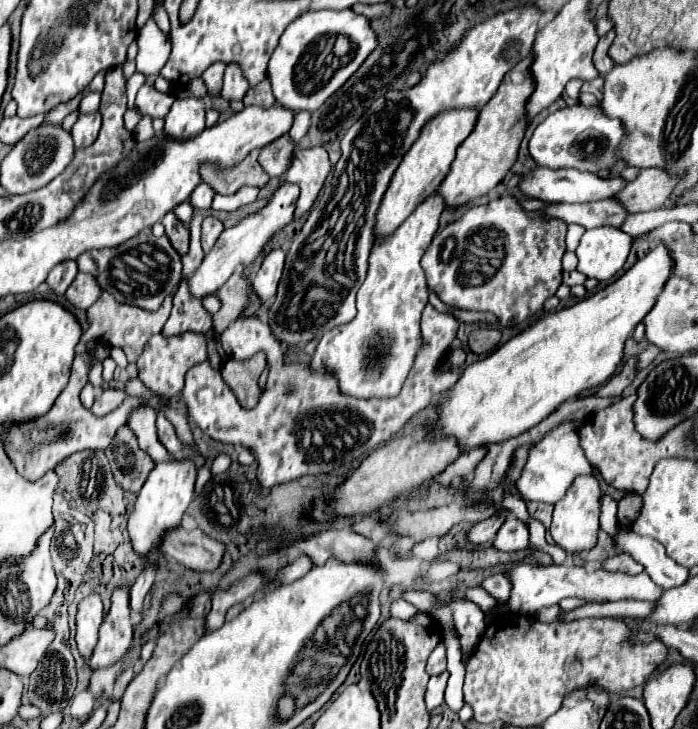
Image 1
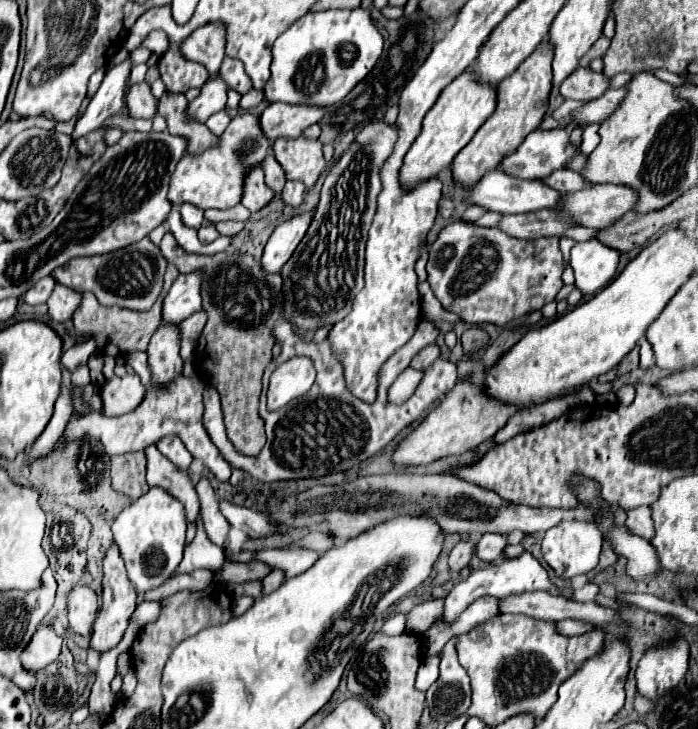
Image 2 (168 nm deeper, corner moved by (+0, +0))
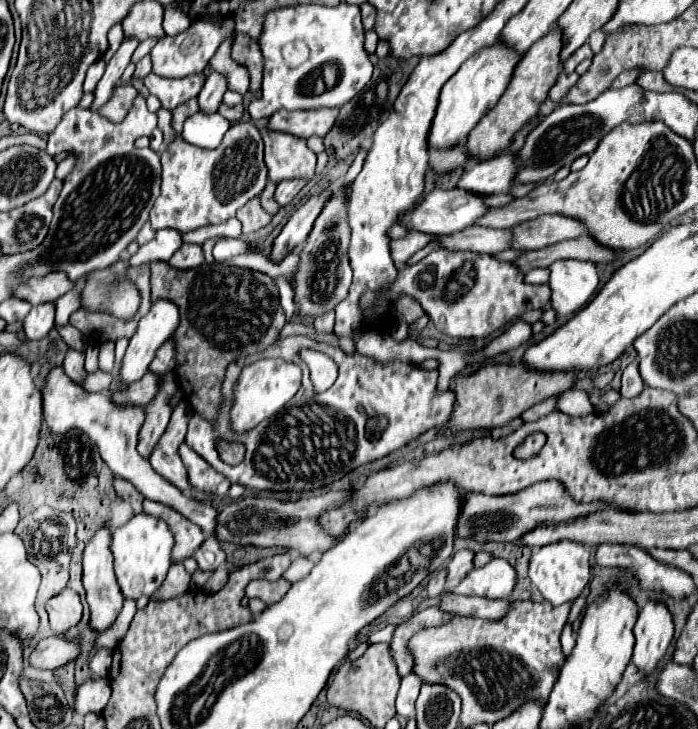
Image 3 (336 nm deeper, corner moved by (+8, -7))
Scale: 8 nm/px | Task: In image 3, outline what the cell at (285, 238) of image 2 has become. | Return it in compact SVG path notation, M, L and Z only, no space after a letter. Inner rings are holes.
M328 189L328 191L320 193L320 195L310 197L310 199L288 219L288 223L282 227L280 235L274 239L274 243L272 243L272 247L270 247L268 259L270 259L272 263L276 263L276 261L280 263L288 253L296 251L296 249L306 241L306 237L308 237L308 233L310 233L310 229L312 229L316 217L320 215L324 203L328 201L330 193L332 193L332 191Z

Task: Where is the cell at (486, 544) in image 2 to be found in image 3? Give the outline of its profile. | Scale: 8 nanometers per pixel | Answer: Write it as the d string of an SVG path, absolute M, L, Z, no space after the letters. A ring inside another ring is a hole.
M462 549L458 553L454 553L452 561L448 563L448 583L446 589L454 589L458 585L458 581L462 581L470 571L474 569L474 551L470 549Z

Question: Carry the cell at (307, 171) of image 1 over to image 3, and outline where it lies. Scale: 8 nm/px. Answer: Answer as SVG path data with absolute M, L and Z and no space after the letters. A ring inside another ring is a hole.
M260 127L264 139L264 161L268 177L274 183L286 179L312 179L316 155L308 149L304 139L296 139L286 133L276 133Z

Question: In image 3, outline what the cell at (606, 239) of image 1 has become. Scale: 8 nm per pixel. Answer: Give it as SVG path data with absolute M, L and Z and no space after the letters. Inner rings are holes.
M580 259L556 261L550 265L550 285L552 285L552 307L558 311L558 317L572 315L580 311L590 301L590 297L596 293L596 287L598 287L596 263L580 261Z

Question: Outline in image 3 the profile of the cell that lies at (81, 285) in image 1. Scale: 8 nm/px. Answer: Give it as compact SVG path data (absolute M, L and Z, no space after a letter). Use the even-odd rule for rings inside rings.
M40 303L32 307L28 317L24 319L24 333L28 339L42 339L52 331L54 323L56 323L56 305Z

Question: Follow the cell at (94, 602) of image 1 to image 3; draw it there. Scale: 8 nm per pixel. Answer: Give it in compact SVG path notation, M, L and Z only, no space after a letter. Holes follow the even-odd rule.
M64 589L60 595L52 597L46 603L50 615L50 628L56 635L68 633L82 619L82 601L80 595L72 589Z

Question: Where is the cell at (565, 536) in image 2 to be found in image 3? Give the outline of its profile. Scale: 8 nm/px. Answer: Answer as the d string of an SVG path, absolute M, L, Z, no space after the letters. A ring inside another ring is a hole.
M556 541L536 549L530 557L530 579L540 589L546 601L552 605L562 605L576 599L590 581L590 551L584 543L576 541Z

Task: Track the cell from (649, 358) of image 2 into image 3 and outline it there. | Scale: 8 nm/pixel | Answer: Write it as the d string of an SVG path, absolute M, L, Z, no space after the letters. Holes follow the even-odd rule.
M632 361L632 363L624 369L620 393L622 393L622 397L636 397L642 389L644 389L644 381L642 381L642 377L640 377L638 363Z

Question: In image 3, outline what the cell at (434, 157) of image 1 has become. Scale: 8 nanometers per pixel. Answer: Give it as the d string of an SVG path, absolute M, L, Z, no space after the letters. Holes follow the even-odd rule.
M500 41L492 45L492 49L482 49L472 57L472 61L464 61L460 73L446 81L440 101L436 107L436 115L432 119L432 129L428 133L428 147L434 149L450 149L466 143L470 129L478 125L478 121L498 103L498 97L504 93L510 83L510 75L520 57L512 57L512 49L504 49Z

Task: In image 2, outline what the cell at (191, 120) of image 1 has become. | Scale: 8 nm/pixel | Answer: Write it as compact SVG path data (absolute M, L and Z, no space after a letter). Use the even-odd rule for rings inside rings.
M220 76L210 78L202 86L200 96L188 104L188 116L198 122L204 122L212 114L220 112L226 106L226 90L228 90L228 86Z

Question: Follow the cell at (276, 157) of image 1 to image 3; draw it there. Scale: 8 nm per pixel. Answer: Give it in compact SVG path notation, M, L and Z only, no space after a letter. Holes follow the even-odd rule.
M268 181L268 185L264 187L264 193L260 193L260 203L270 215L274 215L278 211L278 203L274 201L274 189L276 189L276 185L272 181Z

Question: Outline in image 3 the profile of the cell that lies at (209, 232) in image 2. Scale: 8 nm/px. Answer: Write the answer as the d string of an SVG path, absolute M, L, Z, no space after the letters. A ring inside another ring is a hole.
M184 243L170 259L170 265L176 269L192 269L204 263L204 251L202 245L196 243Z

